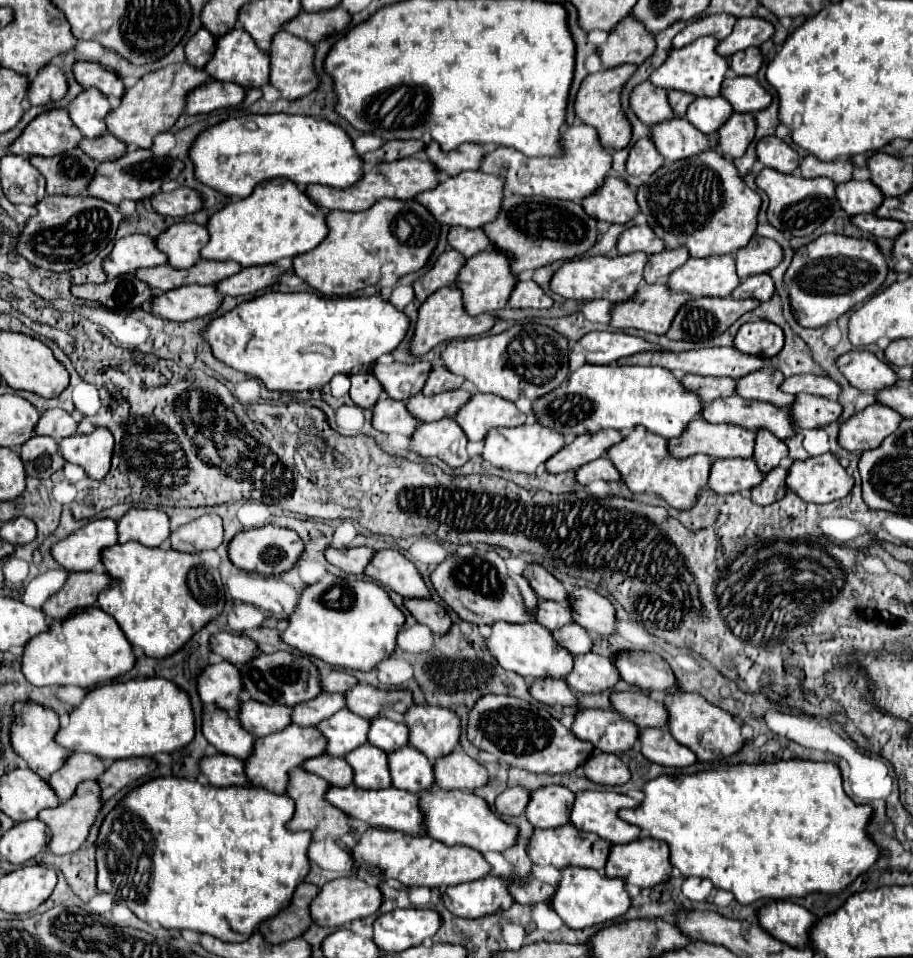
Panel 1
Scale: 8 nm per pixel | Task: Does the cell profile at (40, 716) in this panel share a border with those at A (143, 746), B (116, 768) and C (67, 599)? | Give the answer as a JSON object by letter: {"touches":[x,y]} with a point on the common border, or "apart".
{"A":{"touches":[57,741]},"B":"apart","C":"apart"}

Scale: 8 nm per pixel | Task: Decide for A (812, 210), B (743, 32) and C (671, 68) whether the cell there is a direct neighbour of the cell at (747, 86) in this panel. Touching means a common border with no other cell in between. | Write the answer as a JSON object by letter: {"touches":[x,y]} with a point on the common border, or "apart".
{"A":"apart","B":"apart","C":{"touches":[722,82]}}

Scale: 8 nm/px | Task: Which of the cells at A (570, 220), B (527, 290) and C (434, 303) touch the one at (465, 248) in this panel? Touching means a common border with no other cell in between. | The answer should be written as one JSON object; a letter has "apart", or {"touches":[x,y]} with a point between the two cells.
{"A":{"touches":[487,236]},"B":"apart","C":"apart"}

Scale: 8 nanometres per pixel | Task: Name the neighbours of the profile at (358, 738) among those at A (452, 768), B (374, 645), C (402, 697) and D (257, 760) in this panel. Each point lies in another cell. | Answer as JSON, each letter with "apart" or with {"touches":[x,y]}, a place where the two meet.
{"A":"apart","B":"apart","C":{"touches":[357,714]},"D":{"touches":[324,737]}}

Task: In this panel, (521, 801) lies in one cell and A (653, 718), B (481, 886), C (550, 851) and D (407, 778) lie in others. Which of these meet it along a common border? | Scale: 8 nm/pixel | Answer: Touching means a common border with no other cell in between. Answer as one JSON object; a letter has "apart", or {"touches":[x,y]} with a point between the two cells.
{"A":"apart","B":"apart","C":"apart","D":"apart"}

